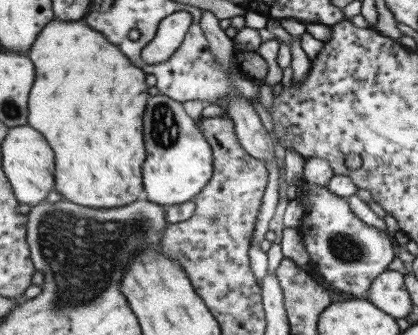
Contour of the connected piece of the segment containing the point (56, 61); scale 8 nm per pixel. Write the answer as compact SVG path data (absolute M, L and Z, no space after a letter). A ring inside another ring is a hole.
M54 18L51 22L44 25L40 31L26 54L34 64L35 73L30 91L28 92L26 124L38 133L41 133L53 151L53 189L63 196L65 201L93 209L111 209L136 201L137 196L143 190L140 168L145 158L145 149L143 137L141 136L141 114L144 113L146 100L149 97L147 94L148 86L145 84L144 79L146 74L140 68L131 66L129 60L115 46L111 46L109 41L105 42L105 36L93 30L91 26L87 26L83 20L57 20Z

